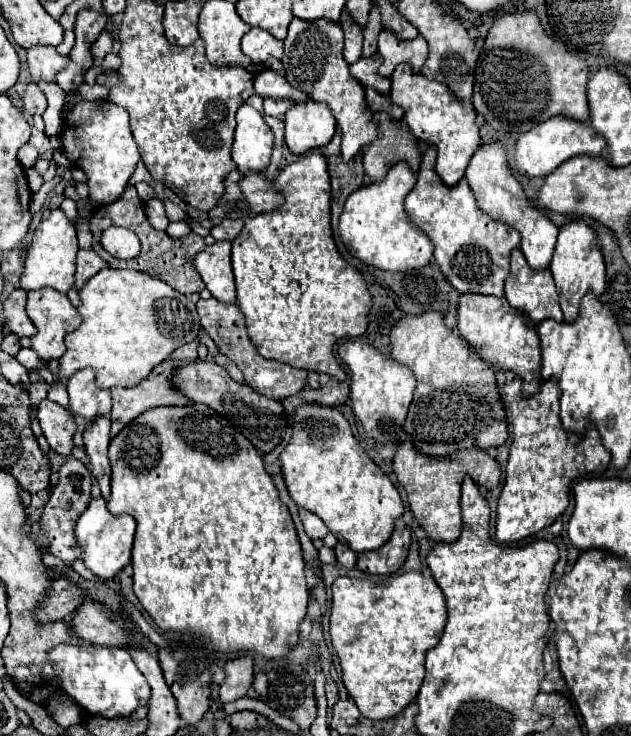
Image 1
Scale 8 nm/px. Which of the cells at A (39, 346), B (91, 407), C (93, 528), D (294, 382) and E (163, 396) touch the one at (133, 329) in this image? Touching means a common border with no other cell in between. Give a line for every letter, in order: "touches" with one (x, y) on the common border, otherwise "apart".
A: touches (70, 330)
B: touches (93, 378)
C: apart
D: touches (198, 316)
E: touches (139, 381)

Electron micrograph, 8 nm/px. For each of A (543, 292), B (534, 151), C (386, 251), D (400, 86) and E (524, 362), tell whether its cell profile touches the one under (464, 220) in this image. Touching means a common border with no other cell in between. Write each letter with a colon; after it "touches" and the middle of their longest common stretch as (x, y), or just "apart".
A: touches (509, 271)
B: apart
C: touches (413, 223)
D: touches (437, 173)
E: touches (483, 294)

